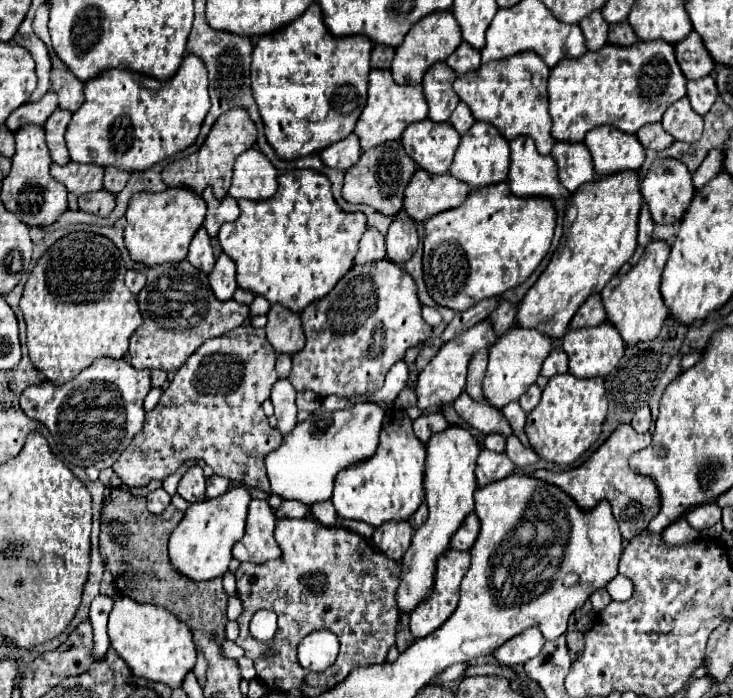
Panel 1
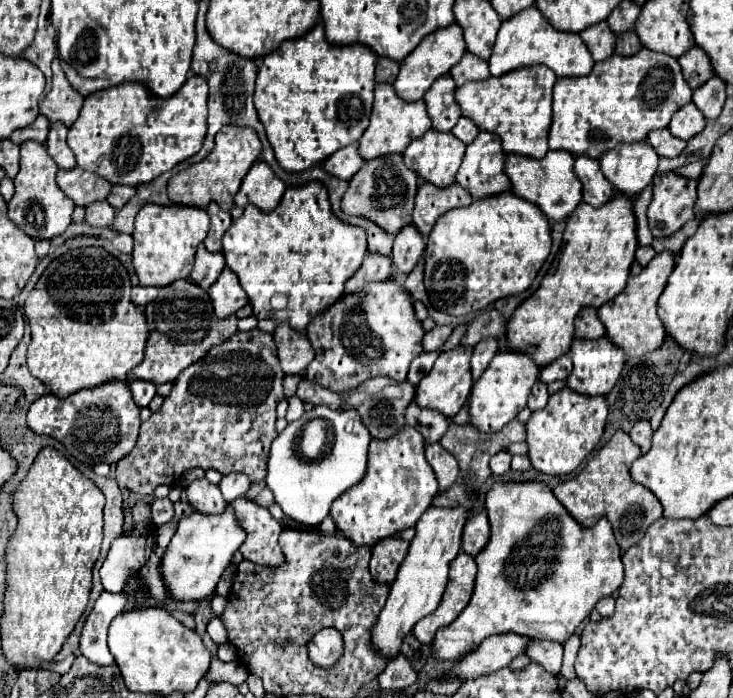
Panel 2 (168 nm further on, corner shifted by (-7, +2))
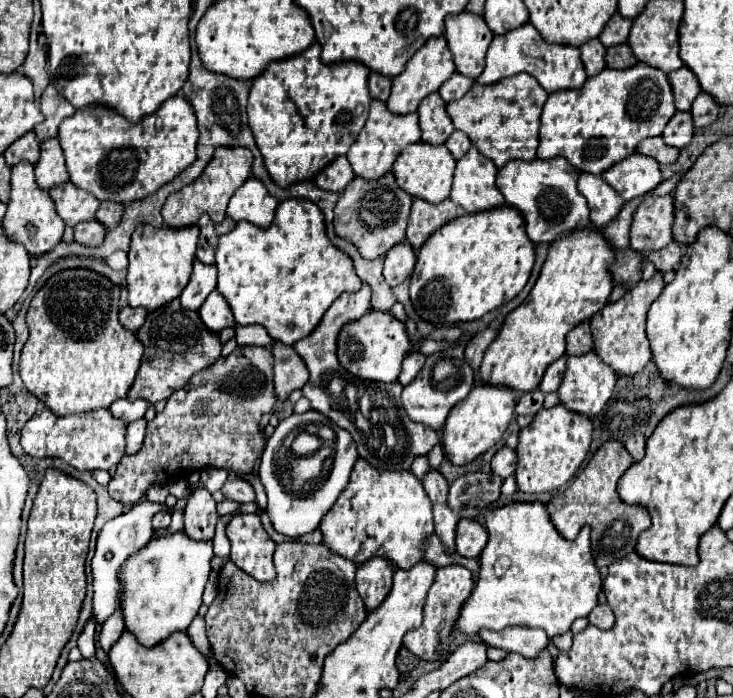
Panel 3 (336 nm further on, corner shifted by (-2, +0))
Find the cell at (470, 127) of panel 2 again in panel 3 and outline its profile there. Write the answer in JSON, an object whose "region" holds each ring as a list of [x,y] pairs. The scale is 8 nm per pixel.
{"region":[[[454,130],[452,134],[450,134],[450,138],[446,140],[446,148],[452,152],[452,156],[458,160],[458,158],[462,158],[466,152],[468,152],[468,148],[472,146],[472,142],[470,142],[470,138],[462,132],[462,130]]]}

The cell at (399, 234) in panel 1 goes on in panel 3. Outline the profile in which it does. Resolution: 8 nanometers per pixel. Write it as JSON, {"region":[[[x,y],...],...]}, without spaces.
{"region":[[[400,242],[390,252],[386,252],[384,262],[384,278],[390,286],[398,286],[404,278],[408,278],[416,264],[416,252],[408,242]]]}

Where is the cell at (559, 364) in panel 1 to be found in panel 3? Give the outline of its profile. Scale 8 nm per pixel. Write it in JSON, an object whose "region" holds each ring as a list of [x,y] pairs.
{"region":[[[562,356],[560,360],[556,360],[554,364],[548,366],[548,370],[546,370],[546,374],[544,374],[542,382],[540,382],[540,390],[542,390],[544,394],[558,390],[560,380],[562,380],[562,376],[564,376],[564,364],[566,364],[566,356]]]}

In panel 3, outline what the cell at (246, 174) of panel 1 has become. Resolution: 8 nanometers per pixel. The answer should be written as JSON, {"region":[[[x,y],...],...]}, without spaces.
{"region":[[[250,176],[230,198],[228,216],[232,220],[248,220],[256,226],[270,226],[278,200],[266,190],[266,186]]]}

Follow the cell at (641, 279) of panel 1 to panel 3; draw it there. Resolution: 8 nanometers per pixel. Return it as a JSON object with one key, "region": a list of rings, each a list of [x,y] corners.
{"region":[[[658,270],[650,280],[640,280],[620,300],[608,302],[600,312],[596,312],[596,316],[590,318],[594,350],[608,366],[616,370],[616,374],[638,374],[652,360],[652,350],[646,336],[646,314],[662,288],[664,274]]]}

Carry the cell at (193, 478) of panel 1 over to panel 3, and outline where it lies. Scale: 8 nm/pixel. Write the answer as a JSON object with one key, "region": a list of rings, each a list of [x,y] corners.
{"region":[[[202,486],[196,488],[184,508],[184,530],[190,538],[196,540],[208,540],[214,536],[214,526],[218,522],[216,512],[216,500],[212,494]]]}

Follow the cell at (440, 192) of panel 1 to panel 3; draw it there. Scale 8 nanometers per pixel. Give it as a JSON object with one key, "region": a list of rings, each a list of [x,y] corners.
{"region":[[[414,198],[406,238],[418,250],[434,230],[438,230],[442,224],[462,214],[464,214],[464,208],[454,204],[450,198],[446,198],[440,204],[430,204],[422,198]]]}

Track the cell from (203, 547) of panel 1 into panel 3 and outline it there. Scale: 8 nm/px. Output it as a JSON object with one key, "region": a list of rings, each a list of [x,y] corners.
{"region":[[[176,532],[168,536],[160,536],[158,540],[150,542],[126,568],[122,568],[122,610],[126,628],[134,632],[144,646],[154,646],[164,640],[164,636],[170,636],[176,630],[186,630],[190,622],[196,618],[198,608],[202,606],[202,592],[210,576],[210,560],[214,558],[212,540],[194,540],[186,532]]]}

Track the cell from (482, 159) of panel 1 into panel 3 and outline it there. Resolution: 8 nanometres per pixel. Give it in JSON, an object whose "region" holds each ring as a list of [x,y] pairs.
{"region":[[[472,146],[456,164],[450,200],[460,204],[464,212],[490,210],[504,204],[504,196],[496,186],[498,168],[482,152]]]}

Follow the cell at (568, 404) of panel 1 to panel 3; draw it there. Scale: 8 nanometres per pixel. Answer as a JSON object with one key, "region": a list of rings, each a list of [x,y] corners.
{"region":[[[562,404],[542,408],[534,420],[520,430],[516,484],[522,492],[552,492],[568,484],[584,462],[592,442],[592,420],[578,412],[566,410]]]}

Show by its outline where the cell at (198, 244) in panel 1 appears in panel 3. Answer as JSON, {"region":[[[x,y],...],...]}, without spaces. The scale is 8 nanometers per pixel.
{"region":[[[194,260],[194,270],[190,276],[188,286],[184,288],[180,302],[184,308],[196,308],[204,304],[206,296],[216,288],[216,268],[214,264],[202,264],[200,260]]]}

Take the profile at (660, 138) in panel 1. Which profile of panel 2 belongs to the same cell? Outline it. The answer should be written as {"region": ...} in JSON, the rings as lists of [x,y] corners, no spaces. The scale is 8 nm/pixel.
{"region":[[[667,128],[663,130],[653,130],[649,136],[647,136],[647,142],[655,148],[655,152],[659,156],[665,156],[665,158],[675,158],[683,152],[685,148],[685,142],[681,138],[675,138],[669,134]]]}

